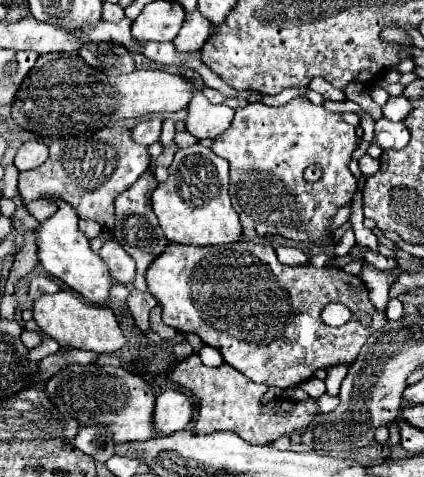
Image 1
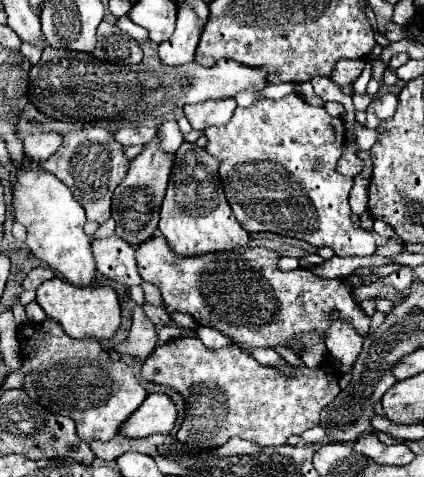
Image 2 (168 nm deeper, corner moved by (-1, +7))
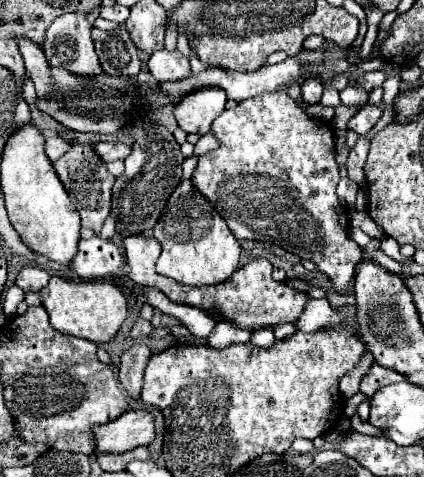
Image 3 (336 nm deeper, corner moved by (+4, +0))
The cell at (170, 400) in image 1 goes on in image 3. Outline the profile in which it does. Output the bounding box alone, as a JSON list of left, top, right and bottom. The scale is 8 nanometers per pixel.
[92,410,154,456]

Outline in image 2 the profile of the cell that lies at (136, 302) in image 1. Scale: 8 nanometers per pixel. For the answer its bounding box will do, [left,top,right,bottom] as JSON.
[117,305,157,361]

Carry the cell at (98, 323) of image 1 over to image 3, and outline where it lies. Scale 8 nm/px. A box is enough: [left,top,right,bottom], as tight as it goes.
[40,276,128,344]

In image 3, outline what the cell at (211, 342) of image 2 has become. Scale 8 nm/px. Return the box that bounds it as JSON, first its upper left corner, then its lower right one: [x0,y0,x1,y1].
[208,320,252,348]

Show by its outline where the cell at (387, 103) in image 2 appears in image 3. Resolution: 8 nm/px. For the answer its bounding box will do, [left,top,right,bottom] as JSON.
[348,104,382,134]

